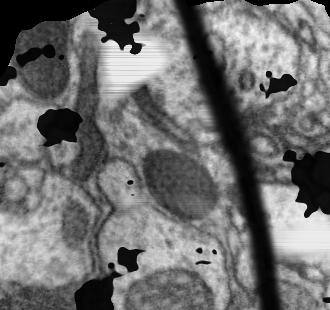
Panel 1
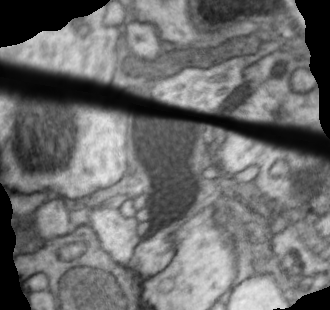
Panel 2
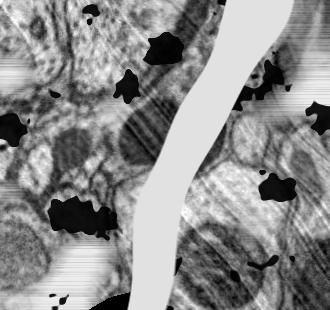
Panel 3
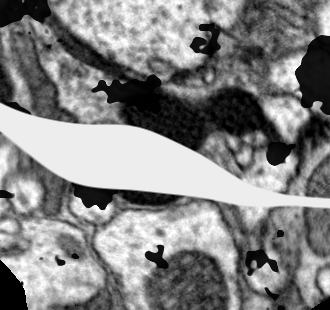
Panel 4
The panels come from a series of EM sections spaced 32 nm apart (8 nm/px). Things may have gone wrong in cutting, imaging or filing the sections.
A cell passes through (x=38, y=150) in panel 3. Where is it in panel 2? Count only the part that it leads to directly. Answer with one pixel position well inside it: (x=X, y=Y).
(x=154, y=254)

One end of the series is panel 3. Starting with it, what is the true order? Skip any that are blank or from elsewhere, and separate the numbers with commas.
3, 1, 4, 2

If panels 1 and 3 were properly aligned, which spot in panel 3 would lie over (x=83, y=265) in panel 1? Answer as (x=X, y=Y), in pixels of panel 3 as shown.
(x=301, y=221)

